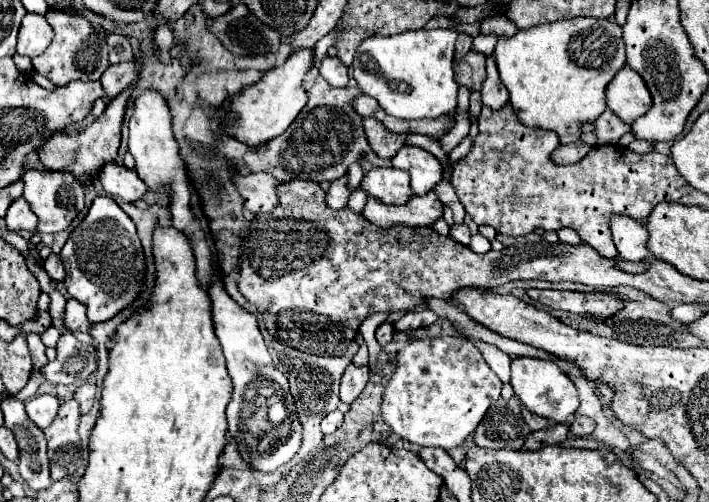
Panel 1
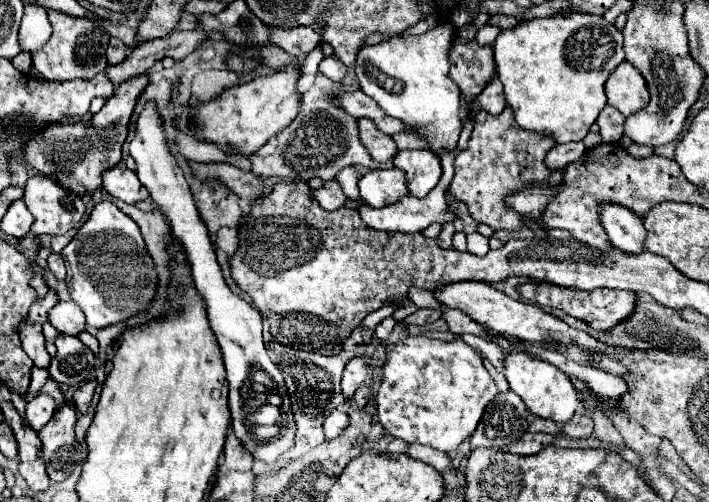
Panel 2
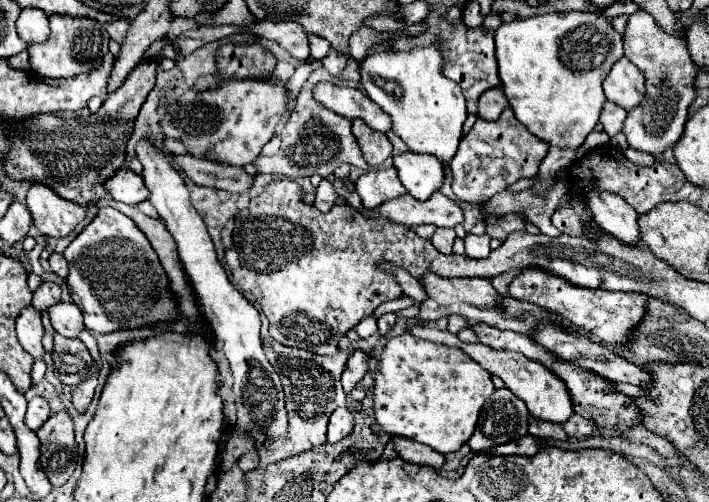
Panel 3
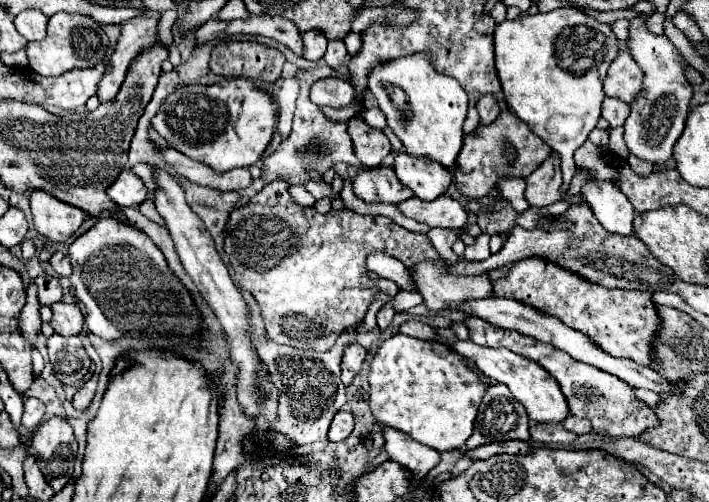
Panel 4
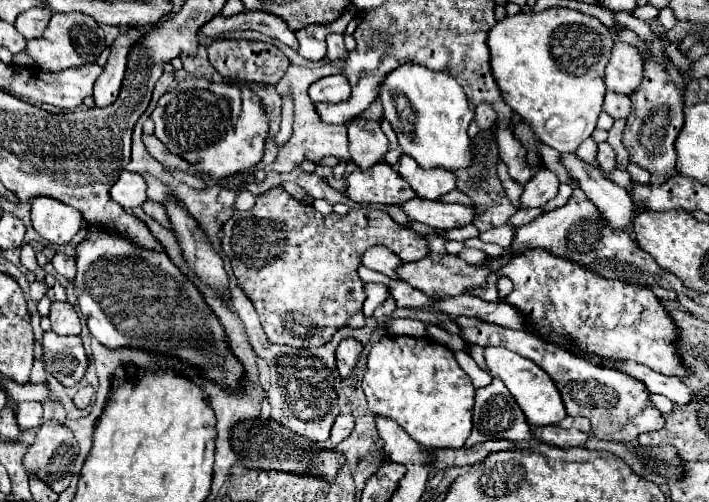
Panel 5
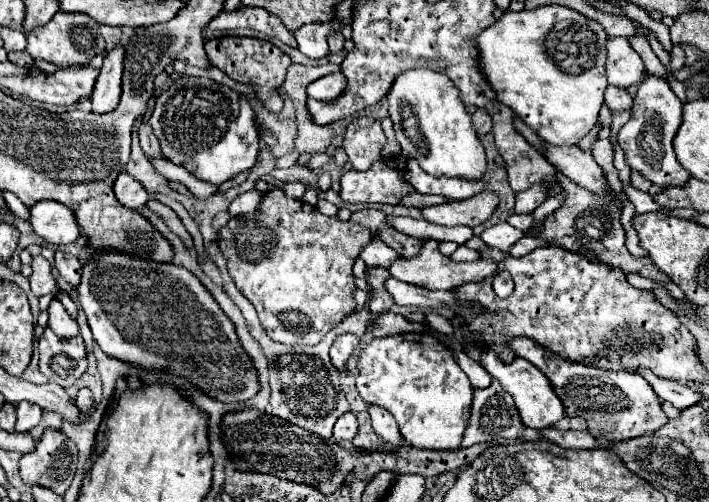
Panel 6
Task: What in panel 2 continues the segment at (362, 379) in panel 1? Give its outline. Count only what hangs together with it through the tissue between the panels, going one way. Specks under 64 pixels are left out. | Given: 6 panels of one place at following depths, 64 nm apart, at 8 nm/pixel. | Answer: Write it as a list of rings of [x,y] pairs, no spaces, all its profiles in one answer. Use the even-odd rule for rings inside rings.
[[[352,358],[346,368],[344,368],[344,376],[342,376],[342,396],[346,400],[350,400],[354,396],[354,392],[362,386],[362,382],[368,376],[368,364],[364,358]]]

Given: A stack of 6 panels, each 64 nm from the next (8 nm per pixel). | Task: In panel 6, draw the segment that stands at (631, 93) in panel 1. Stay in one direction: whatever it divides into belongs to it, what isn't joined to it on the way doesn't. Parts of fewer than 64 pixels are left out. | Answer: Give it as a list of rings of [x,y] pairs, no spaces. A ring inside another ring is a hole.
[[[610,38],[606,62],[608,84],[628,90],[642,80],[644,72],[646,68],[636,50],[628,44],[628,38]]]

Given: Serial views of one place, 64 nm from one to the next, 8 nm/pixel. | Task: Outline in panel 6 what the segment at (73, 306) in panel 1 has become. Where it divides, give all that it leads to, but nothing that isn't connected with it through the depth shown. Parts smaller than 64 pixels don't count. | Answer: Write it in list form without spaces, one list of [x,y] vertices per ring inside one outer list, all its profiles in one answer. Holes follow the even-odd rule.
[[[52,300],[50,308],[48,308],[48,314],[50,314],[50,320],[48,320],[48,326],[58,334],[58,336],[76,336],[80,334],[80,328],[78,328],[78,322],[72,314],[68,314],[68,310],[58,302],[58,300]]]

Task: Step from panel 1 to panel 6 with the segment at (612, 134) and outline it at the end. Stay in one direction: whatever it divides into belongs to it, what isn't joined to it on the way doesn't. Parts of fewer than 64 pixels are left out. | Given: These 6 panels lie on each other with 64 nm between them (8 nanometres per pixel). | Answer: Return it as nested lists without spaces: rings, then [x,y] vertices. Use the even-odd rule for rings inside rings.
[[[606,88],[606,106],[612,112],[624,112],[632,108],[632,96],[628,92],[624,92],[622,88]]]

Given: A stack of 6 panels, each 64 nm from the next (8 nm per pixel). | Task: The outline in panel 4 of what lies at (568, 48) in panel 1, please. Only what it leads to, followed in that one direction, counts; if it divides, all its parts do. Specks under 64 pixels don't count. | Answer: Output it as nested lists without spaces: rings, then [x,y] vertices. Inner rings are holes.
[[[558,8],[546,14],[520,14],[514,20],[504,20],[494,30],[494,52],[496,52],[496,70],[498,78],[502,82],[504,98],[510,106],[510,110],[530,126],[530,130],[540,136],[552,150],[560,152],[564,164],[562,174],[564,182],[560,187],[563,195],[570,187],[576,170],[574,164],[574,150],[580,148],[588,134],[596,128],[596,122],[600,118],[604,90],[602,82],[606,78],[606,72],[612,64],[612,60],[620,52],[620,42],[612,28],[604,22],[598,22],[596,18],[576,10],[576,8]]]

